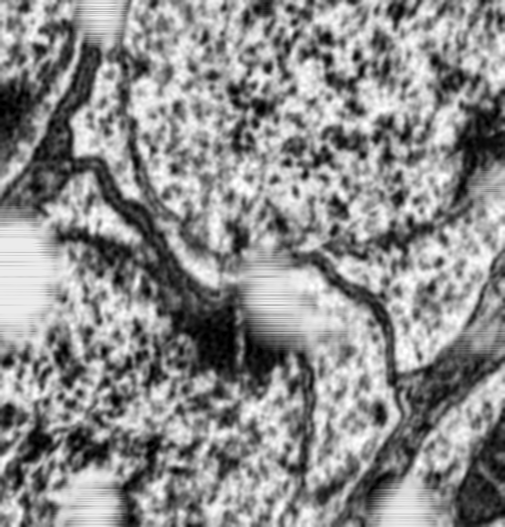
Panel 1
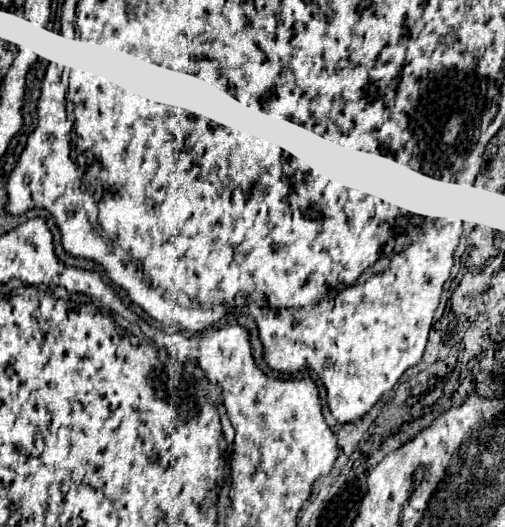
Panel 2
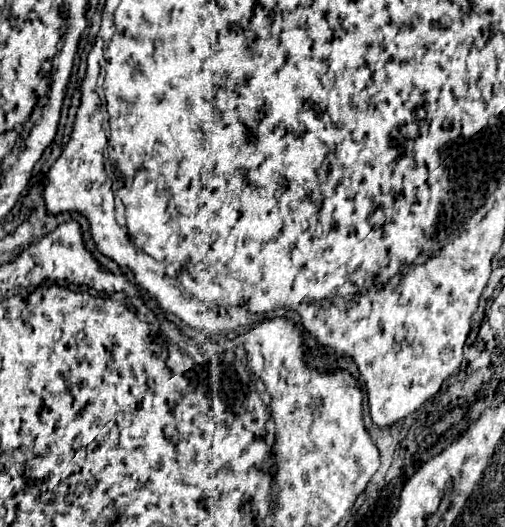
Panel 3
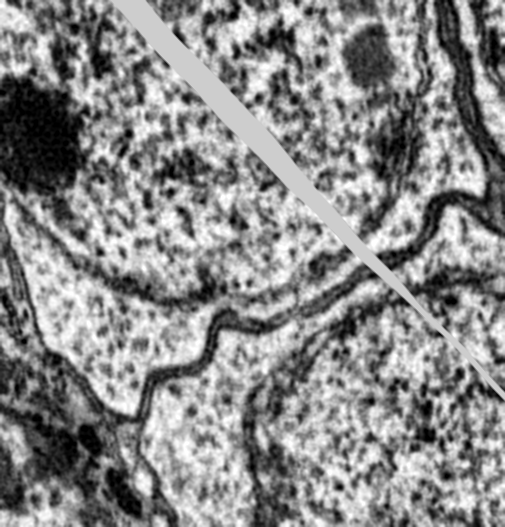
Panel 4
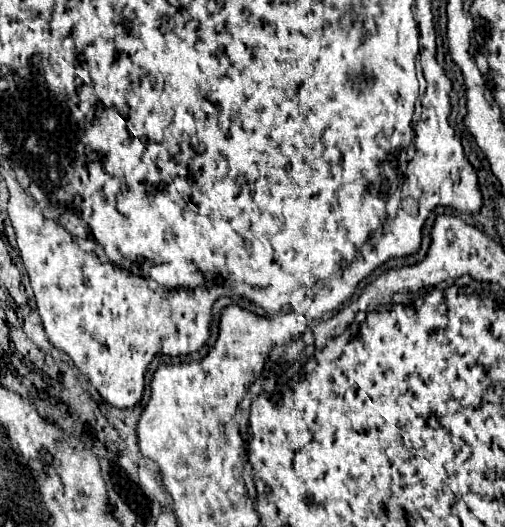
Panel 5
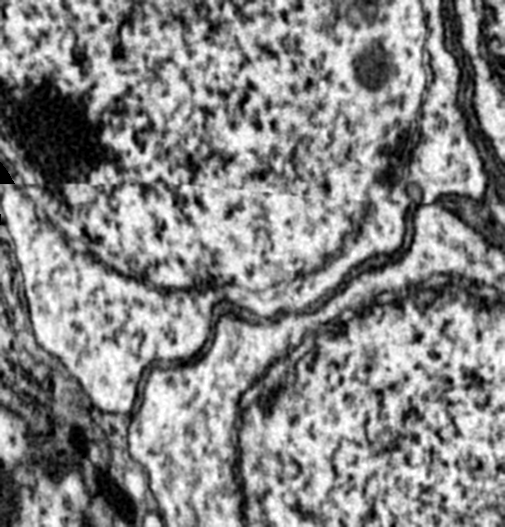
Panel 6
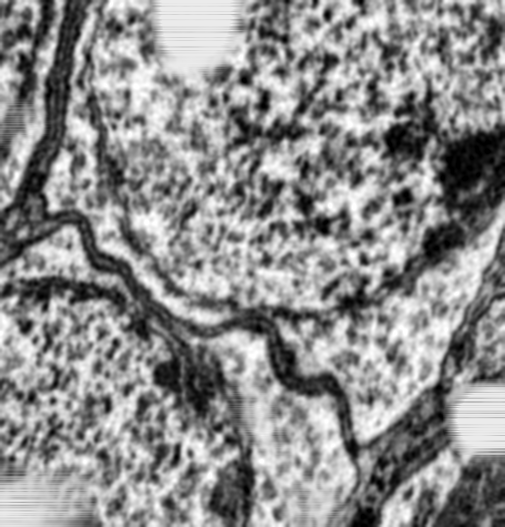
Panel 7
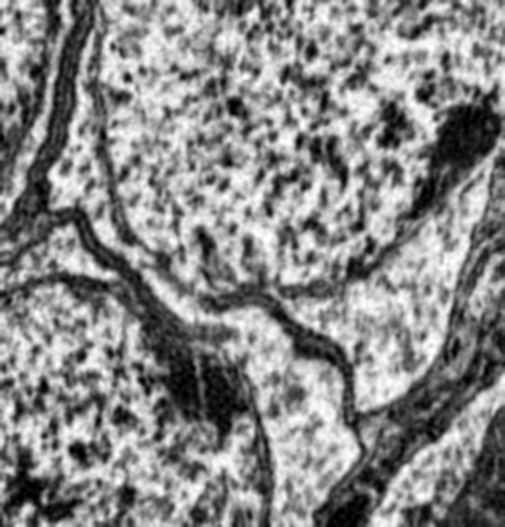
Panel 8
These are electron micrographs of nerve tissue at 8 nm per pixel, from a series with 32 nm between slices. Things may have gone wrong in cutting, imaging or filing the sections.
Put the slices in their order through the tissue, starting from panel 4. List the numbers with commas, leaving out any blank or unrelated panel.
4, 6, 5, 2, 7, 3, 8, 1

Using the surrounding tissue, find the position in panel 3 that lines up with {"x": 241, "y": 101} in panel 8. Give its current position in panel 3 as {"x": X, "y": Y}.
{"x": 253, "y": 134}

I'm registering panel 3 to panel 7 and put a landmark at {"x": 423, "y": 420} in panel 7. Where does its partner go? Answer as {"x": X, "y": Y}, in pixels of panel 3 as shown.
{"x": 447, "y": 403}

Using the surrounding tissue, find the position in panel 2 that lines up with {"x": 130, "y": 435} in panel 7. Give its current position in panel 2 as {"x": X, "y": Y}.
{"x": 120, "y": 442}

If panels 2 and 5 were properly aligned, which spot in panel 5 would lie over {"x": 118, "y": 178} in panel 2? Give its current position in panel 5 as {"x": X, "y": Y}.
{"x": 366, "y": 178}

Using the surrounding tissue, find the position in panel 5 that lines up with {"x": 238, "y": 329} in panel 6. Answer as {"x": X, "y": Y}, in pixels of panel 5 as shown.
{"x": 241, "y": 324}

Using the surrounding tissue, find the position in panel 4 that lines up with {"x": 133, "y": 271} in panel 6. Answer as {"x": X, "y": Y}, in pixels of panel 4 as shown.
{"x": 136, "y": 283}

